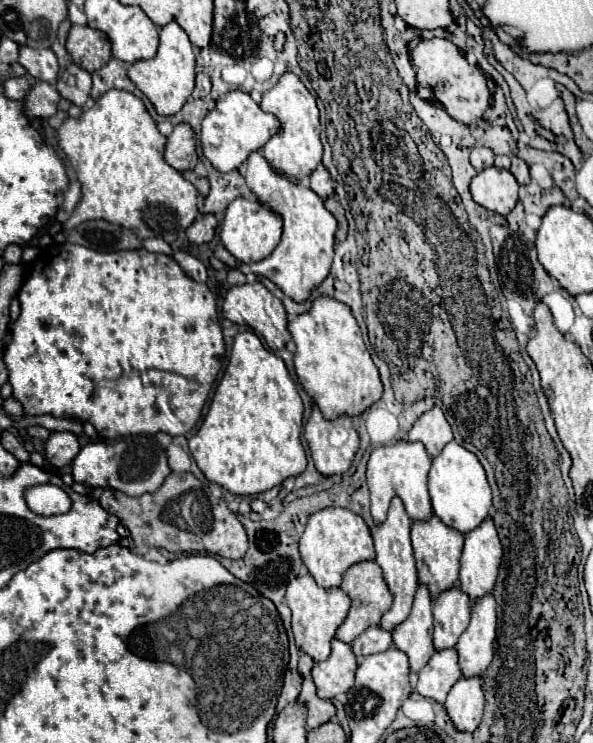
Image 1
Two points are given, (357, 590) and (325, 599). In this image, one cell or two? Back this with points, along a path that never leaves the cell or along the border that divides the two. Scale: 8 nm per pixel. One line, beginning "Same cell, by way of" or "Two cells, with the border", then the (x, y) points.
Two cells, with the border (335, 637), (336, 630), (346, 620), (346, 616), (351, 608), (350, 597), (344, 594), (340, 587)

